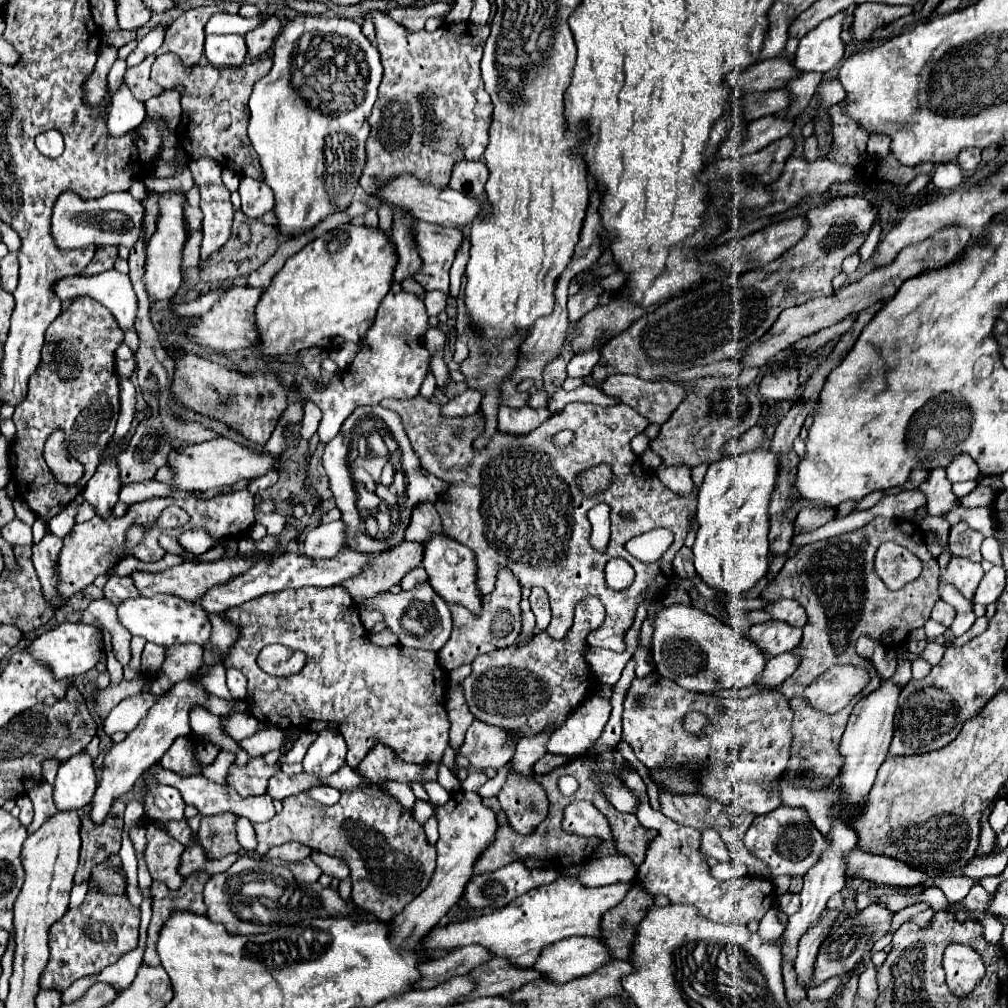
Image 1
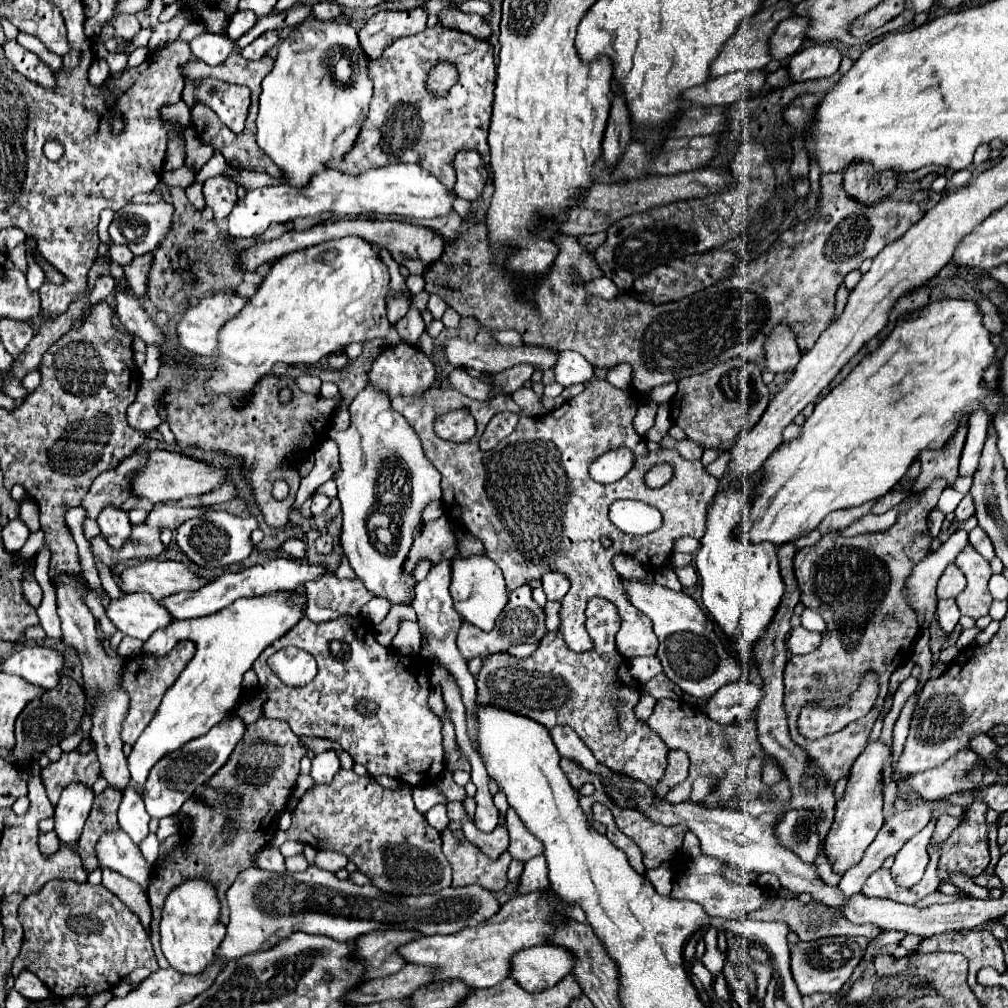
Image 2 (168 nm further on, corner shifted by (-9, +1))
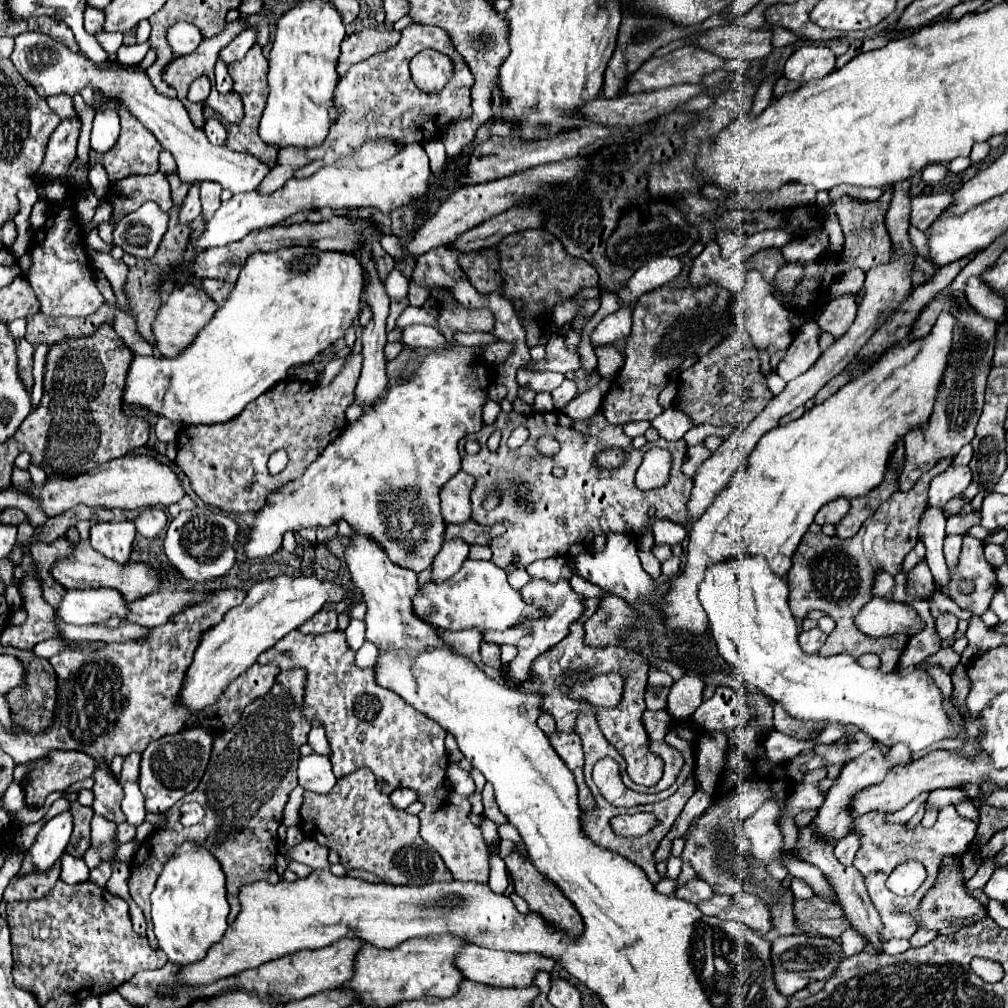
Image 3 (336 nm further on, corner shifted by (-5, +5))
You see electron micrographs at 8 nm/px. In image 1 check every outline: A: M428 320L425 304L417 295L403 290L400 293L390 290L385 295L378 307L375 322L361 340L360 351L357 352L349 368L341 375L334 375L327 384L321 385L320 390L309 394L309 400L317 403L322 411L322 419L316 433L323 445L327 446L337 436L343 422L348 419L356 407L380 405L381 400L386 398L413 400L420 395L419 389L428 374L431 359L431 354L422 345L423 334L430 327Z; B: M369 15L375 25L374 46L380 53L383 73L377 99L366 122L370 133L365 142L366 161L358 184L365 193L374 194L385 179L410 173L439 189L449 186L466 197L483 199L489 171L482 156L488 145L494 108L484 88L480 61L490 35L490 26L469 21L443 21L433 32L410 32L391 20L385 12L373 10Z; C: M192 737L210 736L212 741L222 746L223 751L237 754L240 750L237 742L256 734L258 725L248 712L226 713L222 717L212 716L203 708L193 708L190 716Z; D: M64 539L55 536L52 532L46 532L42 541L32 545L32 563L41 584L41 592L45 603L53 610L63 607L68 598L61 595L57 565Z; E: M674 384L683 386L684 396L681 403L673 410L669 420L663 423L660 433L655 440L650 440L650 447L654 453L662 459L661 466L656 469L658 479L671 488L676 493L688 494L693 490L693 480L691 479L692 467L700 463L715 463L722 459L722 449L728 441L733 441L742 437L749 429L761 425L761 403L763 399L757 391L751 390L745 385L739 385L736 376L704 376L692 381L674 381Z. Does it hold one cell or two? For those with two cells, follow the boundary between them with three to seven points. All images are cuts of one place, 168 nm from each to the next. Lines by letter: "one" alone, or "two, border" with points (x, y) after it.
A: one
B: two, border (481, 160), (459, 160), (452, 167), (448, 185)
C: two, border (220, 718), (220, 730), (236, 742)
D: one
E: two, border (662, 464), (688, 465), (691, 468)

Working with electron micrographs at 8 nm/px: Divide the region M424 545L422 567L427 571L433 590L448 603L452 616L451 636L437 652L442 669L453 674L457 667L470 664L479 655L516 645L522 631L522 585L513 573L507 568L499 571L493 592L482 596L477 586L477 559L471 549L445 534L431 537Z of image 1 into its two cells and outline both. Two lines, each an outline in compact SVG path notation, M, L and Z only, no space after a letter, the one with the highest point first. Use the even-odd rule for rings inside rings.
M445 534L431 537L424 545L422 567L427 571L428 582L433 586L433 590L446 603L465 606L474 616L480 616L482 594L477 586L478 564L475 553Z
M504 568L499 571L493 592L482 596L480 616L474 616L465 606L448 604L452 616L452 633L444 647L437 652L438 662L443 670L453 674L457 667L470 664L479 655L518 643L522 631L521 589L522 585L513 573Z

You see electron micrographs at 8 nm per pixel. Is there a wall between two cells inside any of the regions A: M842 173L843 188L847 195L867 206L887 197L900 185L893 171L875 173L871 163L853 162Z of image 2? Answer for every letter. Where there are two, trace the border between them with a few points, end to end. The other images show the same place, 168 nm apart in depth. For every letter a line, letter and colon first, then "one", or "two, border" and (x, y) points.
A: one

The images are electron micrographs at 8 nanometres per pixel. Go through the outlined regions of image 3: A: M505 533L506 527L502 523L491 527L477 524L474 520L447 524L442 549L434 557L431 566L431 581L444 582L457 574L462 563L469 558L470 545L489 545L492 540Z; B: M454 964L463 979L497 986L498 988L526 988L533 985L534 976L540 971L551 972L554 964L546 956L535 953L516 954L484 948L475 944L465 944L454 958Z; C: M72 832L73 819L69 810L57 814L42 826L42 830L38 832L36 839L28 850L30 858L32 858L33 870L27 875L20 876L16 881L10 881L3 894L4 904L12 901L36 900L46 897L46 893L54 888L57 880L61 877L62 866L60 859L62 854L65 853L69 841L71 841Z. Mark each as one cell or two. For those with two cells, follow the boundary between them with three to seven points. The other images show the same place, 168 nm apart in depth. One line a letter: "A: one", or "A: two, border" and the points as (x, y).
A: two, border (445, 539), (460, 537), (469, 545)
B: one
C: two, border (59, 860), (45, 871), (33, 870)

